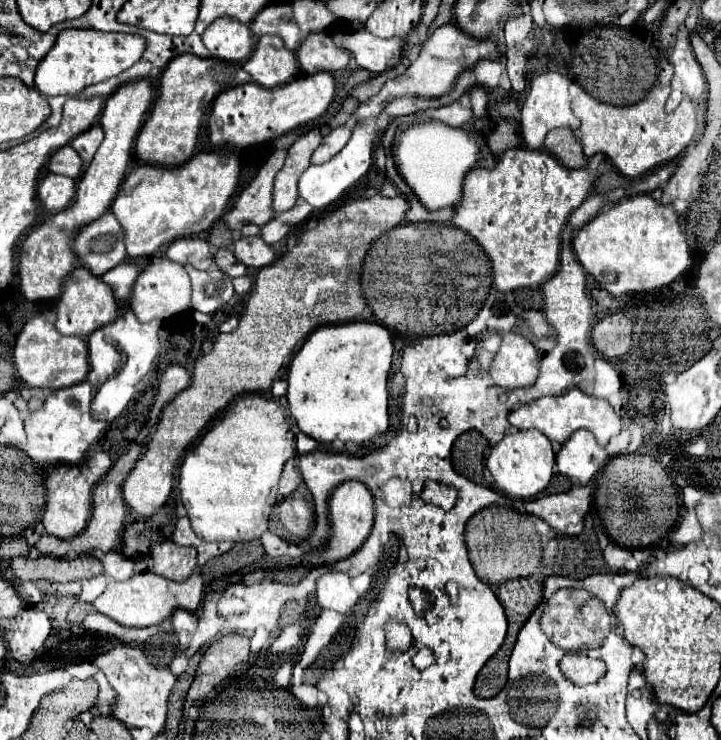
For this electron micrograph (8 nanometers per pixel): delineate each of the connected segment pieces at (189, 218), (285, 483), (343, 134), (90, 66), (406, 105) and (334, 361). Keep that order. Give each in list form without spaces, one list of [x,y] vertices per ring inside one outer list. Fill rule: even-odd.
[[[218,148],[200,152],[176,168],[138,166],[122,182],[110,212],[122,224],[128,258],[152,256],[162,244],[182,236],[196,236],[222,218],[230,196],[236,190],[240,162],[234,150]]]
[[[288,460],[284,466],[284,472],[282,472],[282,478],[280,478],[280,496],[292,494],[300,482],[302,482],[302,476],[294,468],[294,460]]]
[[[346,126],[334,128],[328,136],[324,136],[322,144],[314,150],[314,154],[310,158],[310,164],[324,164],[324,162],[328,162],[332,156],[336,156],[346,146],[346,142],[350,140],[350,134],[352,132]]]
[[[62,30],[54,48],[36,68],[36,90],[44,96],[78,96],[86,86],[106,82],[134,66],[144,54],[146,42],[140,36],[96,32],[96,30]]]
[[[402,98],[402,100],[394,100],[392,104],[388,104],[384,108],[388,118],[398,118],[398,116],[406,116],[412,114],[420,108],[420,100],[418,98]]]
[[[376,322],[330,324],[314,330],[288,368],[288,404],[298,428],[320,444],[332,440],[366,442],[388,430],[388,376],[394,356],[394,336]]]

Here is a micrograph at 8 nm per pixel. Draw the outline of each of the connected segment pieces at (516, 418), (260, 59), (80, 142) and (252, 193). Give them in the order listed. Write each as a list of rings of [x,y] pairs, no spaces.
[[[572,388],[562,396],[546,396],[546,398],[538,400],[538,402],[520,406],[508,416],[508,422],[518,430],[536,428],[550,442],[558,442],[558,444],[564,444],[570,438],[570,434],[576,432],[576,430],[588,430],[588,432],[592,432],[596,436],[598,444],[606,446],[608,440],[620,432],[620,418],[614,412],[614,408],[610,406],[610,402],[602,400],[602,398],[588,396],[580,388]]]
[[[262,36],[250,60],[244,62],[244,68],[254,84],[262,88],[278,88],[296,76],[298,62],[296,56],[284,48],[280,38]]]
[[[96,124],[96,126],[92,126],[90,130],[86,130],[86,132],[82,132],[80,136],[76,136],[76,138],[70,142],[70,146],[82,156],[84,164],[88,164],[88,162],[94,158],[96,150],[98,150],[98,146],[100,146],[100,142],[102,142],[102,138],[104,138],[102,126]]]
[[[274,150],[266,164],[260,168],[258,176],[250,182],[248,188],[236,198],[234,206],[224,214],[224,224],[238,234],[244,224],[266,224],[272,218],[272,182],[276,172],[282,168],[286,150]]]

